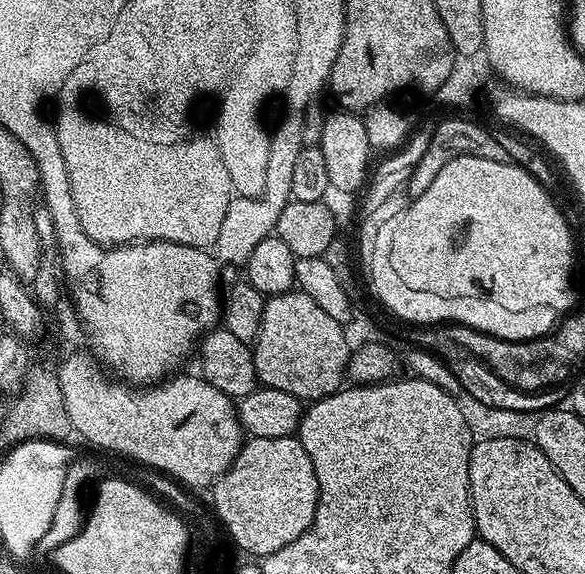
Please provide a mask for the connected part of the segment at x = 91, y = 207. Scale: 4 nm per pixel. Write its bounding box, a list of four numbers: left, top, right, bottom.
[55,66,235,249]

